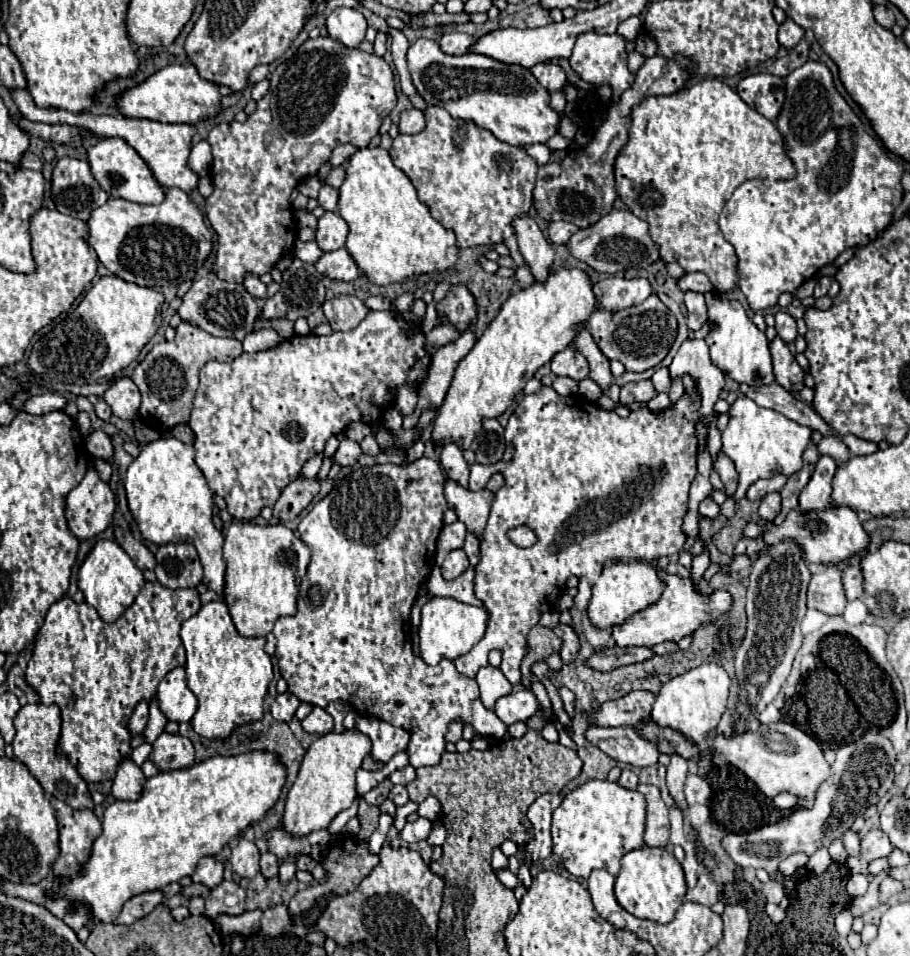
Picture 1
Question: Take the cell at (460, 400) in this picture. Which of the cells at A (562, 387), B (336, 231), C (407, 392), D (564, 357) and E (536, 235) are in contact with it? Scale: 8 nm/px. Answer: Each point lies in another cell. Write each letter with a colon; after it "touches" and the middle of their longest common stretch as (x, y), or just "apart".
A: apart
B: apart
C: apart
D: touches (558, 352)
E: touches (546, 279)

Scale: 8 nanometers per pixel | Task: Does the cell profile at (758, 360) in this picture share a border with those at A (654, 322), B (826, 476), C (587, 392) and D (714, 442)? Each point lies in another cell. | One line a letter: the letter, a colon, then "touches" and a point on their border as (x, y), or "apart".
A: apart
B: apart
C: apart
D: apart

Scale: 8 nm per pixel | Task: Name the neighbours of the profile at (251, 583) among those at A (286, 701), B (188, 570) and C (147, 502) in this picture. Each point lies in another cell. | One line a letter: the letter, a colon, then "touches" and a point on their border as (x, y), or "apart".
A: apart
B: apart
C: touches (224, 563)

